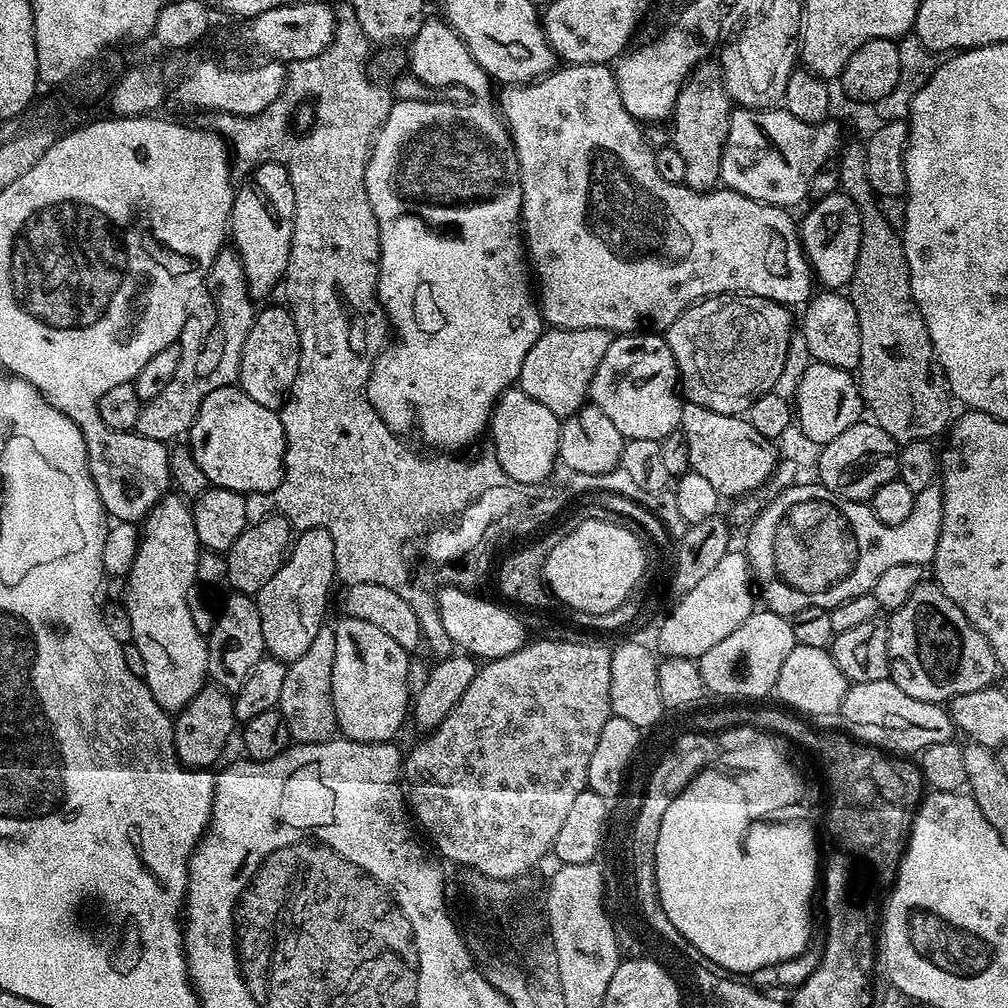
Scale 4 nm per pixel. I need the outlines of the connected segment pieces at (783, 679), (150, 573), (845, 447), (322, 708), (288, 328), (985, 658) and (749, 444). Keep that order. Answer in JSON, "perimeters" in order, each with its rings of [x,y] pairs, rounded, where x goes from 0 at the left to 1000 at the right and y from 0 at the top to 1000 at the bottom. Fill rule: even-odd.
{"perimeters":[[[[790,638],[788,645],[780,657],[776,657],[776,665],[772,665],[772,677],[768,684],[775,699],[781,700],[785,705],[801,712],[803,715],[814,714],[817,720],[832,711],[835,704],[835,692],[839,692],[842,676],[831,665],[831,657],[827,657],[821,643],[812,641],[796,641]],[[803,710],[803,711],[802,711]]],[[[165,490],[141,517],[137,550],[133,554],[133,562],[126,569],[126,583],[121,592],[122,601],[129,609],[131,638],[137,641],[137,646],[141,649],[141,674],[153,696],[157,696],[157,700],[161,700],[168,708],[184,702],[188,692],[192,692],[196,685],[204,682],[207,674],[206,636],[203,628],[192,621],[192,613],[188,613],[187,600],[187,586],[195,578],[194,563],[199,547],[188,497],[178,490]]],[[[854,419],[843,423],[843,427],[835,427],[831,435],[816,441],[813,448],[813,457],[810,460],[813,467],[813,479],[840,496],[864,497],[871,482],[879,482],[879,478],[890,475],[893,445],[887,435],[868,419]]],[[[322,621],[312,629],[312,637],[291,659],[284,662],[284,677],[280,677],[280,688],[276,704],[284,712],[290,734],[296,738],[318,738],[334,729],[333,709],[329,699],[329,670],[331,669],[331,641],[333,628]]],[[[282,304],[262,306],[259,310],[257,307],[248,323],[248,331],[244,331],[244,343],[240,343],[236,383],[241,389],[248,391],[252,399],[277,407],[282,404],[286,388],[290,386],[297,354],[296,327],[292,323],[289,309]]],[[[914,577],[880,617],[881,670],[903,692],[937,700],[952,688],[985,682],[990,660],[982,637],[929,578]]],[[[680,400],[674,428],[681,435],[681,442],[685,442],[686,467],[701,474],[715,494],[741,492],[759,483],[766,475],[772,459],[771,441],[756,435],[737,412],[721,413],[700,407],[700,403]]]]}

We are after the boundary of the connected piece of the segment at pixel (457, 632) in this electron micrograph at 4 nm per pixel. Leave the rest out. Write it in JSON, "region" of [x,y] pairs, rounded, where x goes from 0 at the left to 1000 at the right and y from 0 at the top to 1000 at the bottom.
{"region":[[[440,581],[436,586],[433,603],[437,606],[437,623],[456,642],[453,644],[457,648],[483,657],[502,653],[502,649],[510,649],[520,642],[520,619],[507,607],[507,602],[499,598],[491,599],[488,595],[479,595],[478,592],[472,591],[476,589],[469,589],[458,583]]]}

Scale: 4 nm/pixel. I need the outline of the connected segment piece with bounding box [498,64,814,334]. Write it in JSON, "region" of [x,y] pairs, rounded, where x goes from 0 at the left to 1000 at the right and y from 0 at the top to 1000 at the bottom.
{"region":[[[565,63],[553,66],[542,75],[527,83],[500,85],[495,88],[494,110],[508,137],[510,163],[516,166],[514,186],[516,188],[516,217],[518,238],[522,243],[522,254],[530,271],[530,282],[534,287],[534,305],[541,322],[562,327],[585,327],[596,325],[608,331],[635,331],[642,327],[655,331],[663,326],[679,311],[679,307],[701,298],[704,294],[733,292],[767,298],[779,304],[797,304],[808,293],[808,271],[802,263],[802,254],[794,243],[791,219],[786,219],[786,210],[780,206],[769,206],[755,198],[745,198],[728,188],[714,185],[701,190],[689,190],[682,183],[660,181],[649,169],[648,148],[639,140],[636,124],[617,105],[611,91],[611,75],[601,63]]]}

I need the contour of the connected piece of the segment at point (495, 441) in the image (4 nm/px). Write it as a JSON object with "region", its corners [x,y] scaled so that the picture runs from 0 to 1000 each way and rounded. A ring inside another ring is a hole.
{"region":[[[509,383],[496,392],[488,407],[486,430],[492,457],[510,474],[519,480],[536,480],[553,463],[556,450],[557,414],[550,412],[538,399],[530,399],[514,383]]]}

